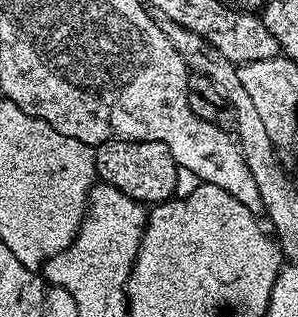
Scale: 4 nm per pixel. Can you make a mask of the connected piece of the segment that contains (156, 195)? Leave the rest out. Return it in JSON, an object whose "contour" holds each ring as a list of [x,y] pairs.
{"contour":[[[109,139],[96,149],[96,171],[101,182],[110,183],[128,197],[143,205],[166,202],[178,187],[180,168],[168,151],[168,145],[160,141],[136,141],[135,139]]]}

